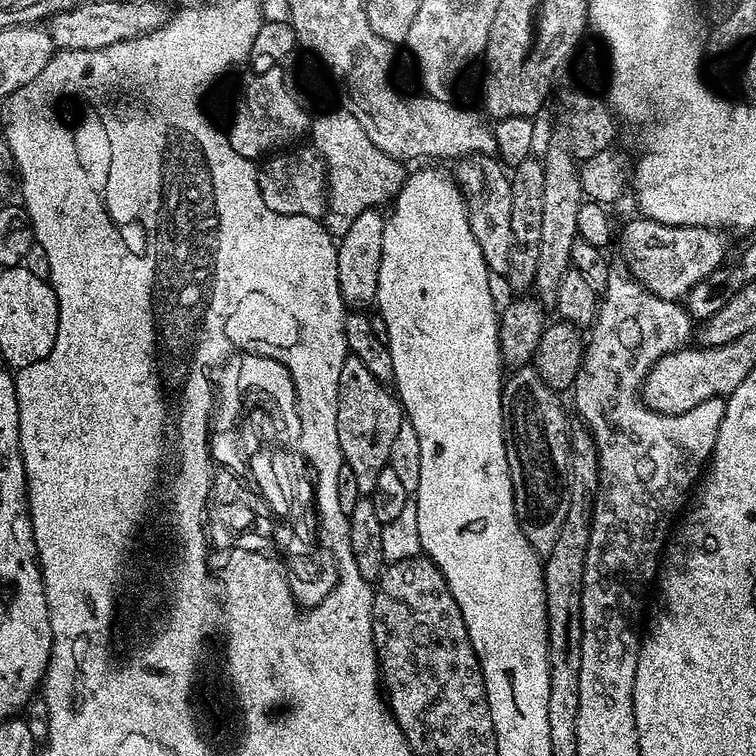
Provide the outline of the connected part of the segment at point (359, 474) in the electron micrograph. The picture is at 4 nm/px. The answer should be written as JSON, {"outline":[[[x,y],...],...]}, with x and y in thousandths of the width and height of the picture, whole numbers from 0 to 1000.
{"outline":[[[458,479],[452,484],[452,495],[447,495],[447,542],[444,552],[447,553],[447,590],[455,602],[455,612],[463,616],[463,622],[468,622],[468,632],[474,638],[474,648],[478,653],[492,653],[497,649],[497,639],[500,638],[500,627],[505,627],[505,622],[513,618],[513,607],[516,606],[516,590],[521,586],[521,578],[526,574],[525,563],[532,560],[532,550],[528,544],[519,545],[519,534],[521,540],[521,524],[517,517],[509,516],[503,511],[495,513],[466,513],[466,481]]]}

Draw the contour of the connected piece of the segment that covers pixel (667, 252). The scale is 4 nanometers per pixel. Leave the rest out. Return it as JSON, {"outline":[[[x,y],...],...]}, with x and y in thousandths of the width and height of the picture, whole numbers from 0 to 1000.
{"outline":[[[845,290],[833,292],[821,307],[819,303],[817,317],[820,312],[820,328],[825,332],[824,348],[831,358],[851,381],[858,381],[865,389],[898,398],[905,388],[923,373],[938,369],[959,348],[958,337],[963,328],[952,319],[954,308],[948,303]]]}

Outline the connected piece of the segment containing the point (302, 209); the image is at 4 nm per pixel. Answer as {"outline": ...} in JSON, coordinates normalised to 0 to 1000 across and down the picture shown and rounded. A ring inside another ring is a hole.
{"outline":[[[386,193],[380,198],[366,200],[343,218],[339,229],[341,251],[347,257],[347,267],[352,267],[352,272],[357,272],[357,278],[368,283],[423,288],[430,284],[434,267],[434,228],[417,194],[397,194]]]}

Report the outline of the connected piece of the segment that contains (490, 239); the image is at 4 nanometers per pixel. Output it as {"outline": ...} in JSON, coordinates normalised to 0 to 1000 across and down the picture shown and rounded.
{"outline":[[[655,205],[622,206],[607,213],[608,224],[601,228],[608,253],[614,255],[614,271],[619,275],[619,292],[638,325],[647,361],[661,368],[671,366],[677,335],[675,304],[675,233],[668,218]]]}

